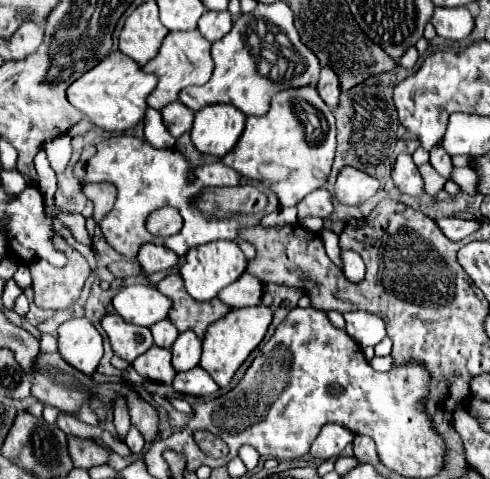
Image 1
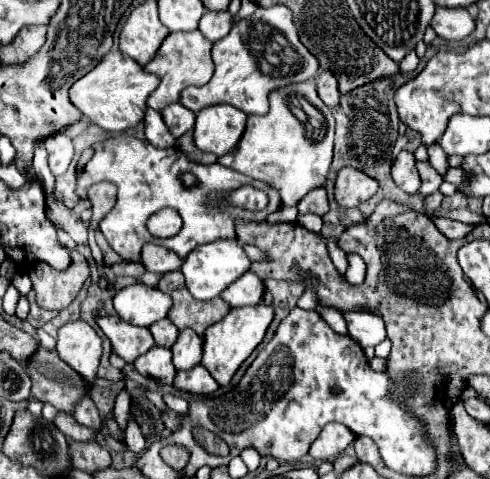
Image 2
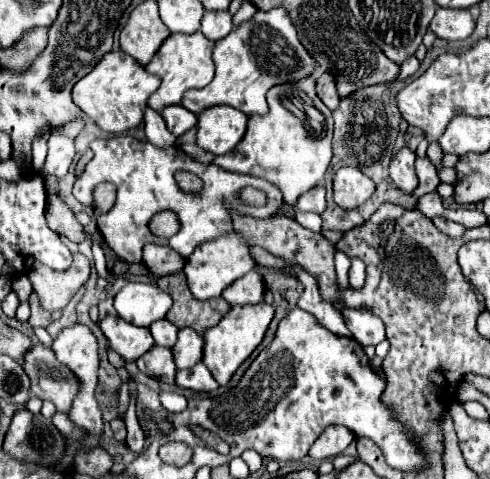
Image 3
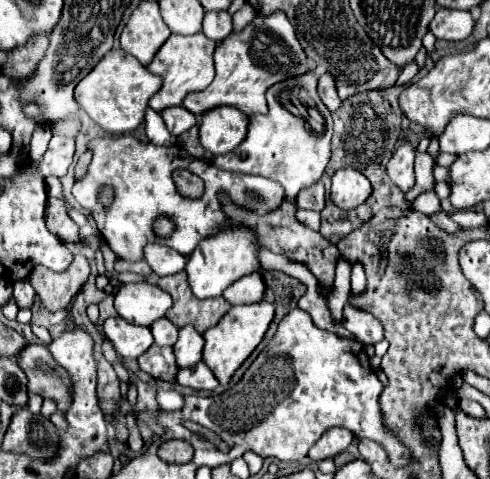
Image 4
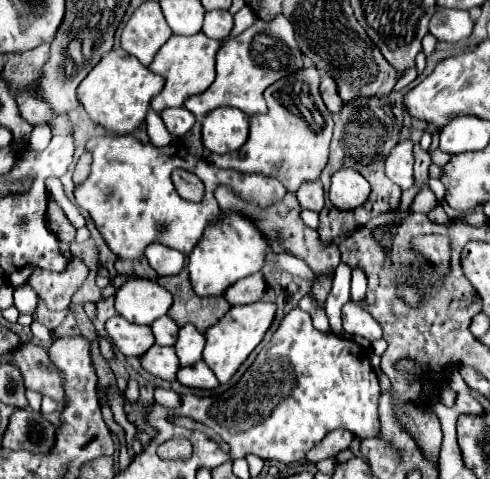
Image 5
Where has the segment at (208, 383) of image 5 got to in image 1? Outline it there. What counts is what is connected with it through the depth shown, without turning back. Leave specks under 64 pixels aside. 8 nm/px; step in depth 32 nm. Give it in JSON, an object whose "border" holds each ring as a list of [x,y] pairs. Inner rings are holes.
{"border":[[[196,366],[188,372],[178,372],[172,382],[172,388],[176,394],[182,394],[182,396],[206,398],[218,390],[218,384],[210,378],[210,374],[204,368]]]}

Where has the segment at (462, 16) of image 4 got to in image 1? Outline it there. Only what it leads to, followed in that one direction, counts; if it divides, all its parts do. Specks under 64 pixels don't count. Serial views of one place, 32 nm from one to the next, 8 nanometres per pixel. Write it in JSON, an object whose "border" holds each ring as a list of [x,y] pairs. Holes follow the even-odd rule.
{"border":[[[464,6],[458,8],[434,8],[434,28],[438,36],[448,40],[462,40],[474,28],[474,18]]]}

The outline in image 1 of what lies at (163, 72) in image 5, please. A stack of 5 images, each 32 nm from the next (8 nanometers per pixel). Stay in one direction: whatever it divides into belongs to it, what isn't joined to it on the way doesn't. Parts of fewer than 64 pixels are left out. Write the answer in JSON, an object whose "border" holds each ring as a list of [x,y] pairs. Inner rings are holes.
{"border":[[[198,30],[168,32],[158,56],[152,58],[142,70],[158,76],[158,84],[148,96],[148,106],[162,110],[166,104],[178,100],[178,92],[182,88],[190,84],[206,84],[210,80],[212,70],[214,70],[214,62],[210,60],[210,42]]]}

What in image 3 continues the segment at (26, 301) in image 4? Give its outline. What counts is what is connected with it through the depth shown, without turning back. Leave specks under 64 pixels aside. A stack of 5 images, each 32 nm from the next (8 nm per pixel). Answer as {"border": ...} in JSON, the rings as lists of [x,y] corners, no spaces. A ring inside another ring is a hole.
{"border":[[[26,276],[12,278],[12,288],[16,290],[16,294],[18,294],[20,300],[28,300],[28,296],[32,292],[32,284],[30,284],[30,280]]]}

